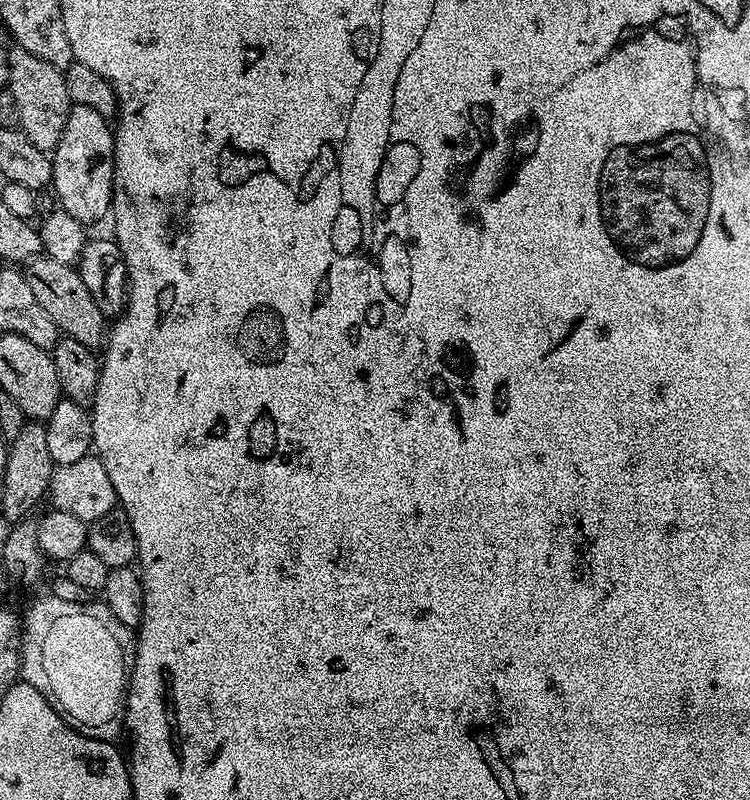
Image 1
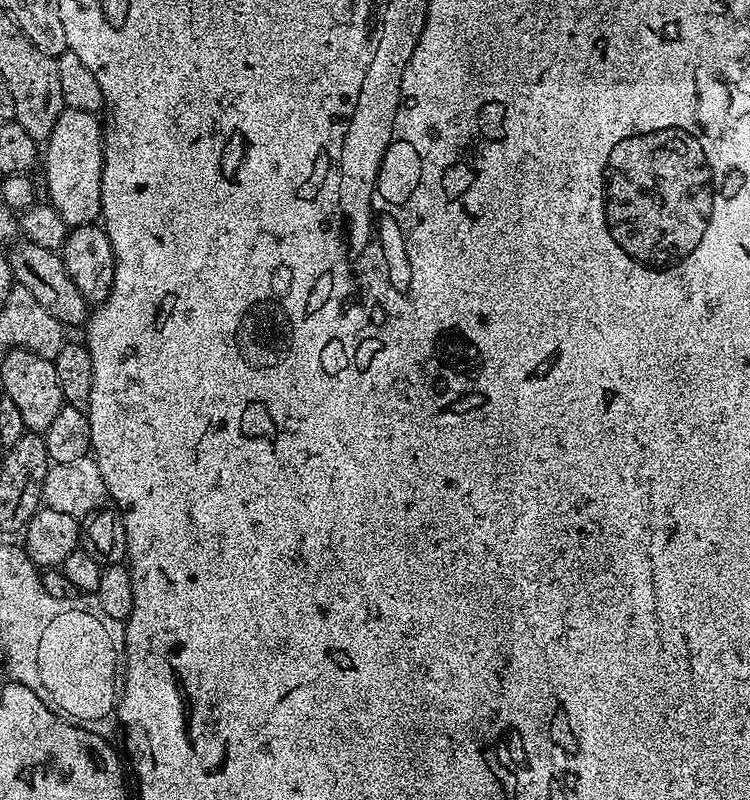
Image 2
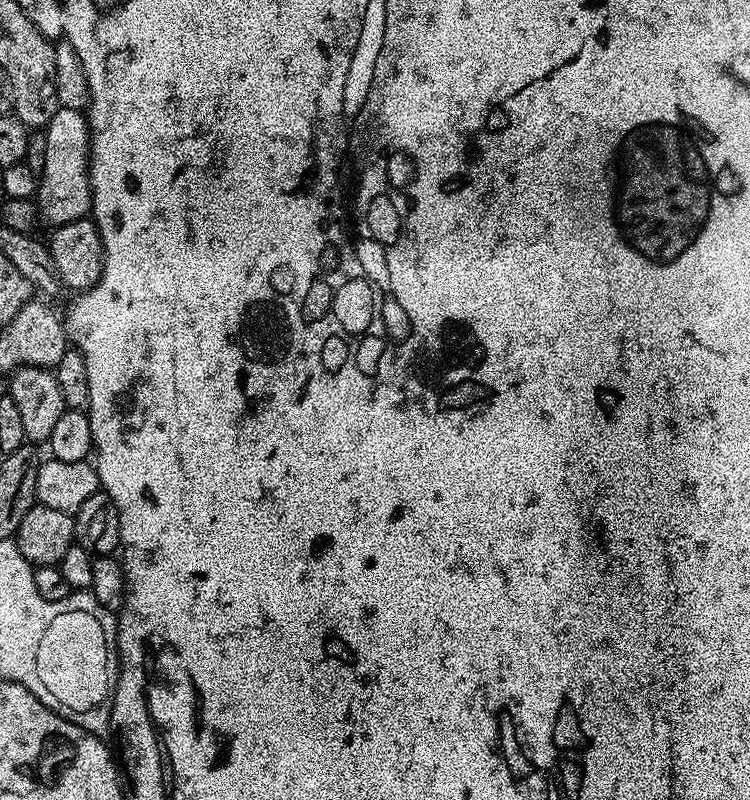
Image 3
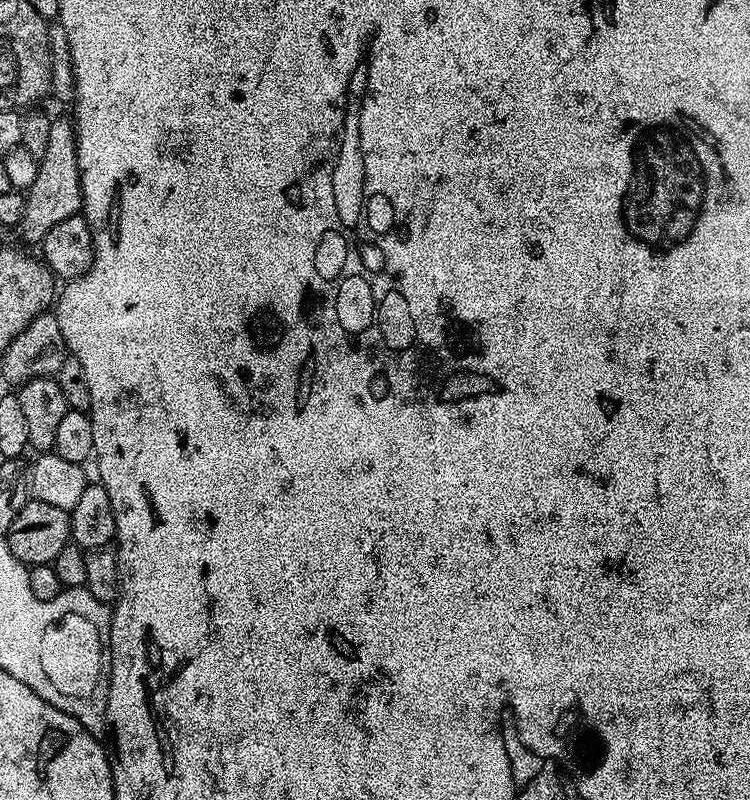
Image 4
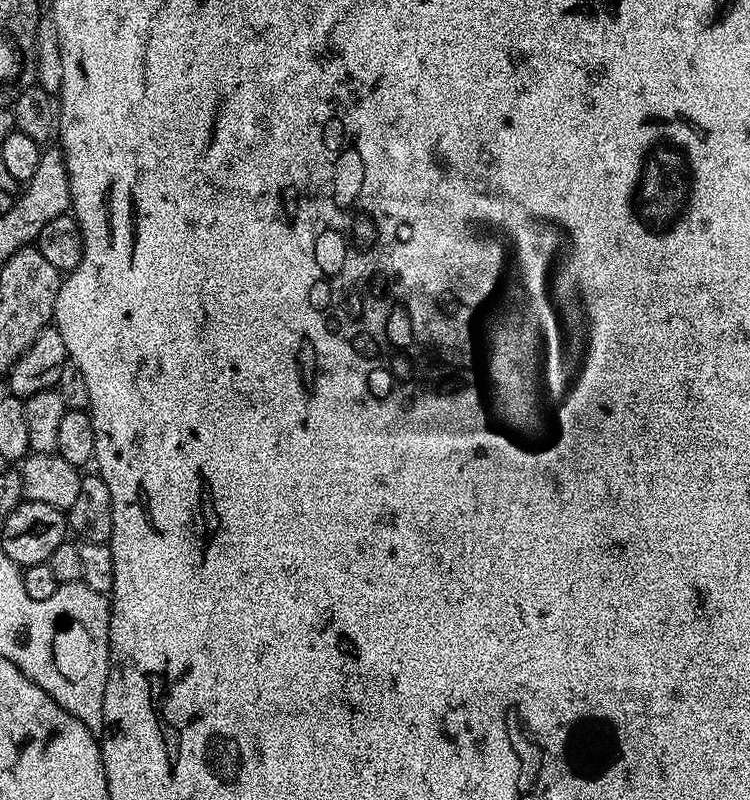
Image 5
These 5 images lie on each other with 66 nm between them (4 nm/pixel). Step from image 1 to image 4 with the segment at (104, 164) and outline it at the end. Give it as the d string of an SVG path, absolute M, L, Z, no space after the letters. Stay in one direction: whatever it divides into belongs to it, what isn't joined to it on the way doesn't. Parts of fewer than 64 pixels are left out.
M71 119L52 120L50 139L46 154L39 160L38 178L34 178L34 186L26 189L24 213L18 225L20 236L32 246L39 245L46 238L53 226L63 222L65 218L77 215L81 211L84 199L80 185L78 170L78 150L76 149L76 125Z

